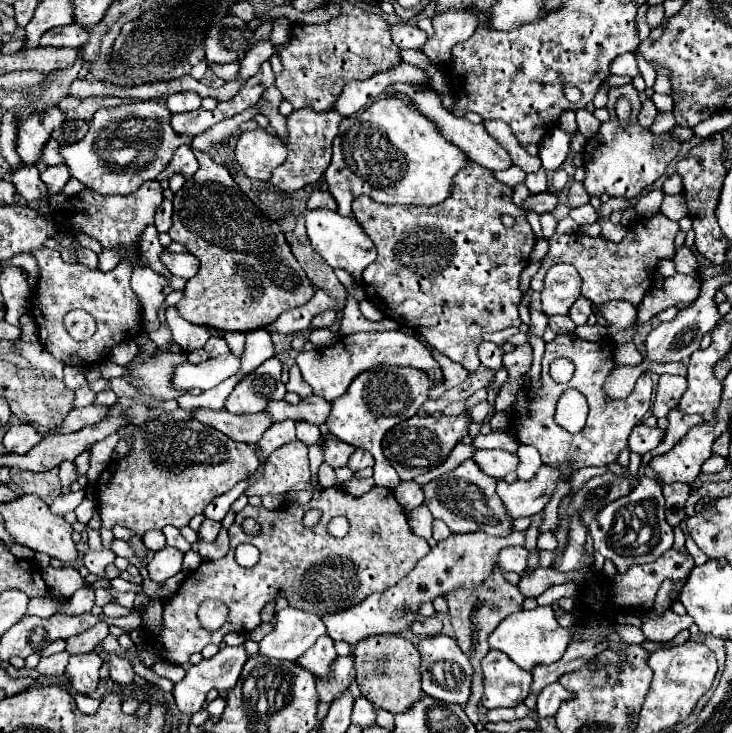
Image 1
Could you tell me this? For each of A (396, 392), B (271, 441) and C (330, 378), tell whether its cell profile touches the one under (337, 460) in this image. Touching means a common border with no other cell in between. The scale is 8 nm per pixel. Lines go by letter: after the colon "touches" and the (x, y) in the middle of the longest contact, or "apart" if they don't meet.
A: touches (342, 440)
B: apart
C: apart

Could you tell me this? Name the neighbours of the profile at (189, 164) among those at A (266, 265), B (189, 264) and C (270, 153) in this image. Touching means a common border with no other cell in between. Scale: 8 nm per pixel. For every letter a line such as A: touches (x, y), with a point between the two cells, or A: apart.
A: touches (197, 164)
B: apart
C: apart

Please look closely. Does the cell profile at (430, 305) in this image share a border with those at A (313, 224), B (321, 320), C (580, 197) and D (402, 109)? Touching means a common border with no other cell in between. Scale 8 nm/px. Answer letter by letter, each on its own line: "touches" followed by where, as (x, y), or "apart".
A: touches (370, 240)
B: apart
C: apart
D: touches (414, 205)

